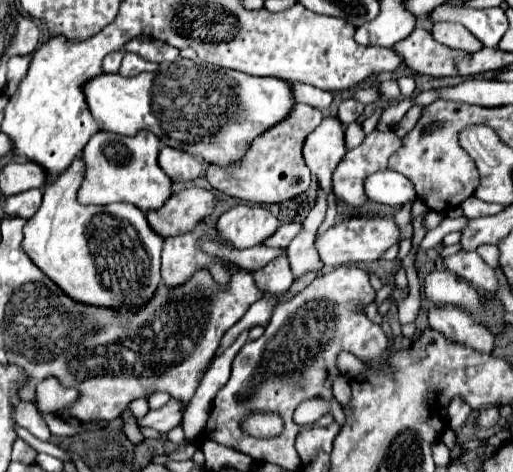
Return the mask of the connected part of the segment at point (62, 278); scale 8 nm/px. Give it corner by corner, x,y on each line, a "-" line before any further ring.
77,157
65,173
61,173
51,185
45,187
43,203
37,213
23,227
21,249
29,259
51,279
55,281
69,297
87,305
103,307
137,307
149,301
161,283
161,247
163,241
149,227
145,213
129,203
113,205
81,205
75,195
83,179
83,161

